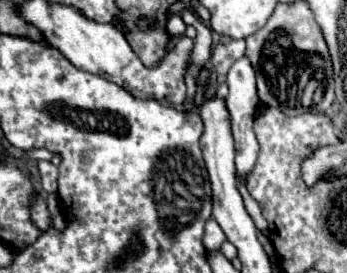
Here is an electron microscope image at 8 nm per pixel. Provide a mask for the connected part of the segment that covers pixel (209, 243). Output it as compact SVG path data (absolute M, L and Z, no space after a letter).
M211 218L207 224L205 224L205 234L203 234L203 244L207 250L217 250L221 248L221 244L225 242L225 234L221 230L221 226Z

